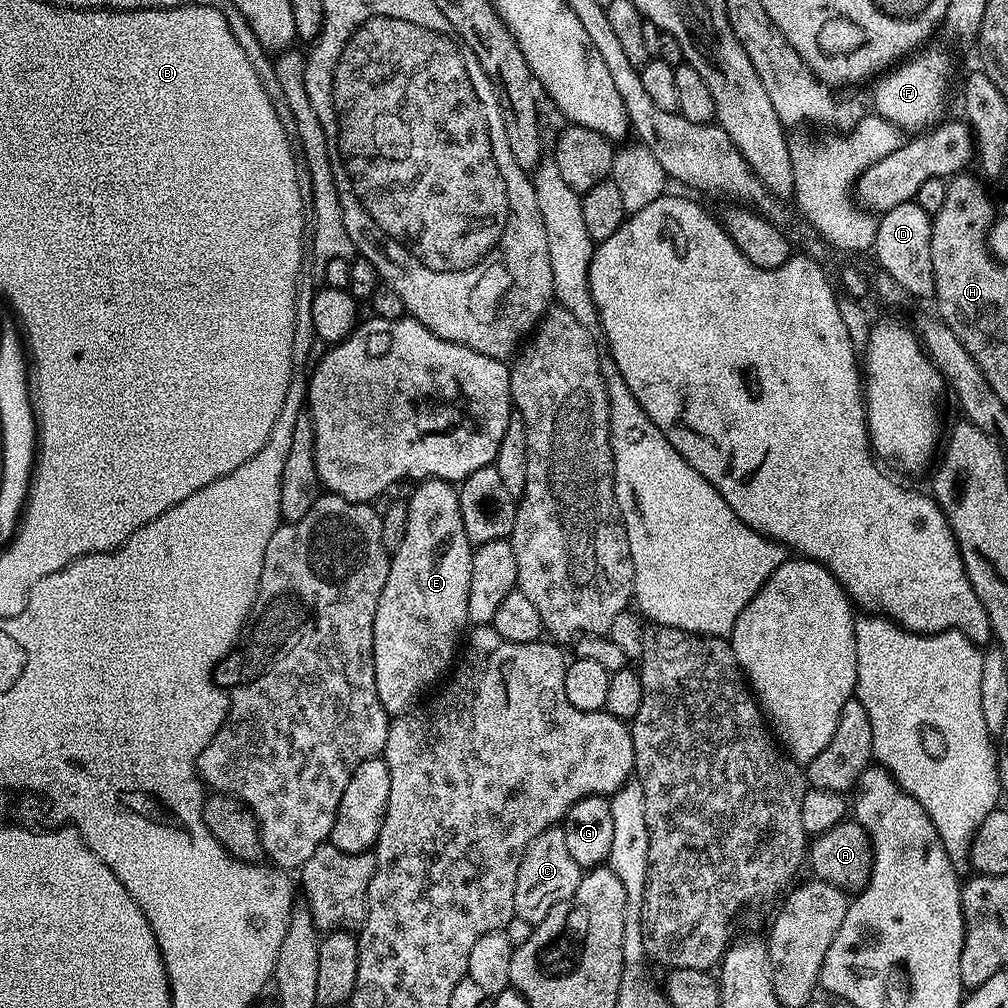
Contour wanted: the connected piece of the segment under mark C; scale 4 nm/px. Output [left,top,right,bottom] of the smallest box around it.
[514,827,582,924]

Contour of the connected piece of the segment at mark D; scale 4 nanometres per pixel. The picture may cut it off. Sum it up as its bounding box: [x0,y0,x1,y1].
[874,200,935,297]

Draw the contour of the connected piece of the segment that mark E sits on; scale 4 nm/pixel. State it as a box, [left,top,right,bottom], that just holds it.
[374,480,474,714]

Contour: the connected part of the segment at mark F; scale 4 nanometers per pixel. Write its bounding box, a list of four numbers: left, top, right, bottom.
[871,47,952,134]

